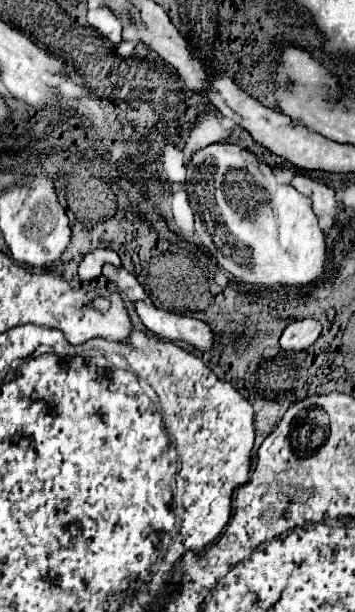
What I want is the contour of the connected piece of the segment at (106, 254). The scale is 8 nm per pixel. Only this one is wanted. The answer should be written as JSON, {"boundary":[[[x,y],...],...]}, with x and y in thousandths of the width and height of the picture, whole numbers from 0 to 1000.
{"boundary":[[[282,405],[282,408],[248,412],[248,415],[231,422],[225,435],[220,435],[220,451],[225,451],[225,458],[242,461],[242,464],[276,458],[282,448],[287,448],[287,435],[293,435],[293,431],[315,431],[315,435],[338,438],[338,435],[344,435],[344,425],[338,425],[338,418],[332,418],[327,412],[315,412],[315,408],[287,408],[287,405]]]}

